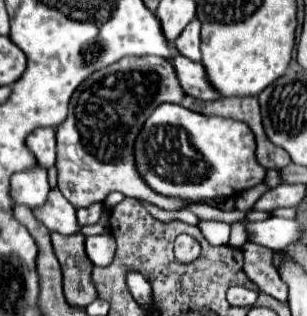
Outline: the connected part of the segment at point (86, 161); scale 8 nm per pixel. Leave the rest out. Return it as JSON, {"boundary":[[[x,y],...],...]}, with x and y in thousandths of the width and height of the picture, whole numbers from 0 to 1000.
{"boundary":[[[404,180],[384,199],[300,231],[274,269],[248,282],[228,313],[215,383],[182,408],[182,535],[189,598],[248,655],[287,655],[313,636],[339,636],[358,604],[391,604],[410,623],[476,630],[528,661],[593,661],[599,636],[502,611],[456,566],[436,528],[430,459],[482,364],[521,326],[573,326],[658,364],[743,370],[801,389],[834,434],[834,503],[866,538],[932,528],[945,516],[938,484],[860,440],[847,389],[847,339],[834,307],[749,307],[704,320],[645,320],[612,307],[567,231],[567,212],[534,180]]]}

